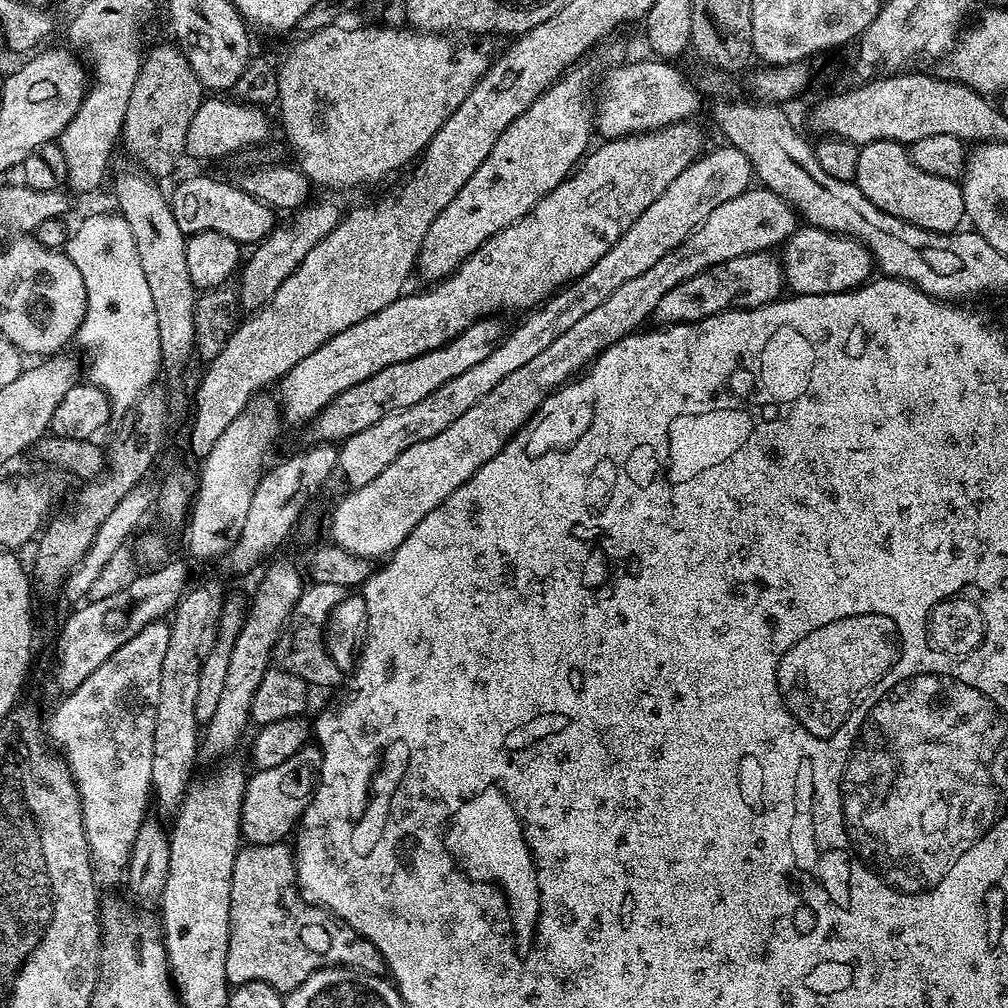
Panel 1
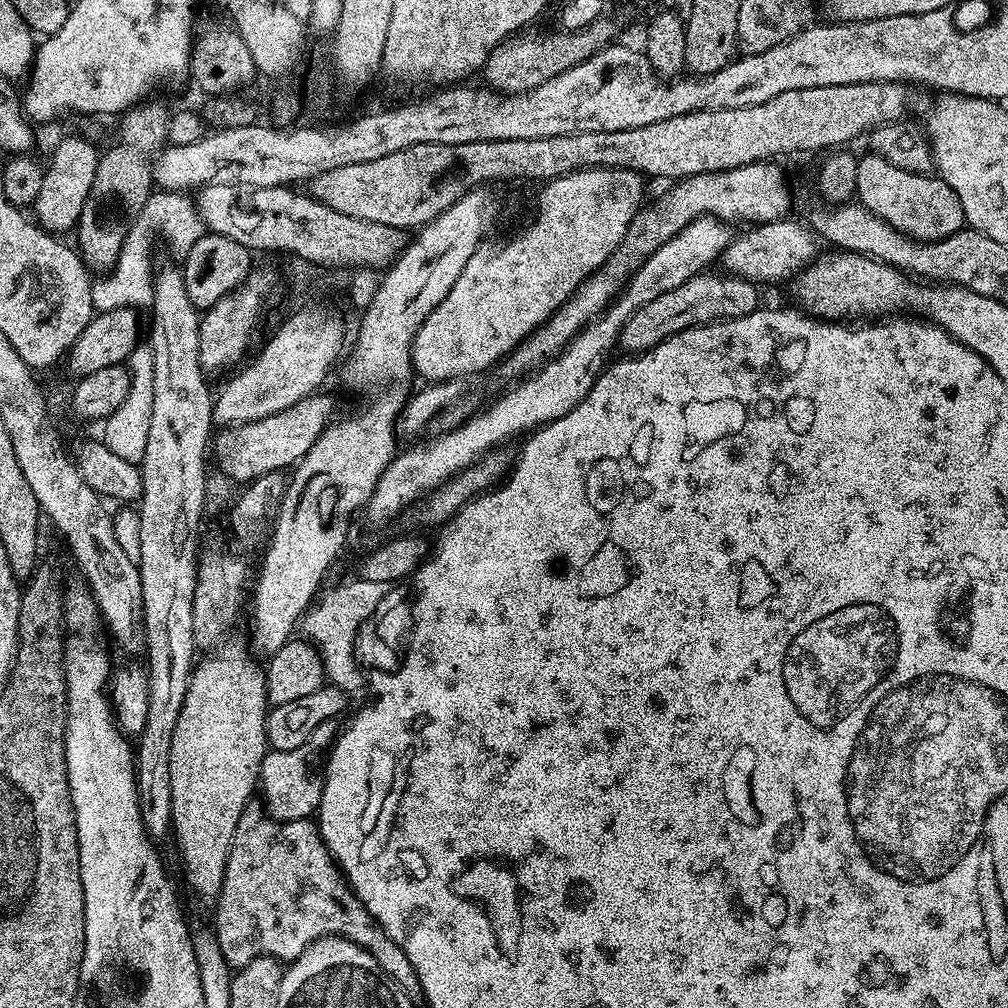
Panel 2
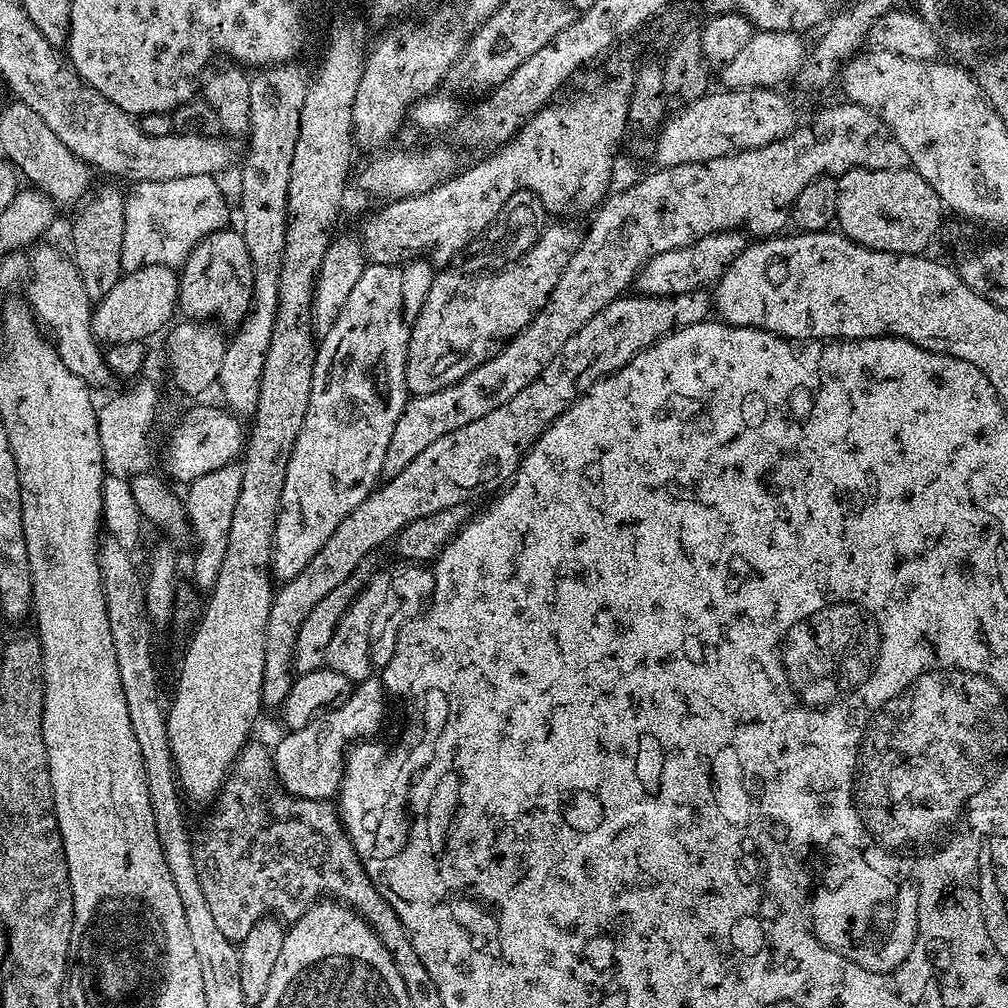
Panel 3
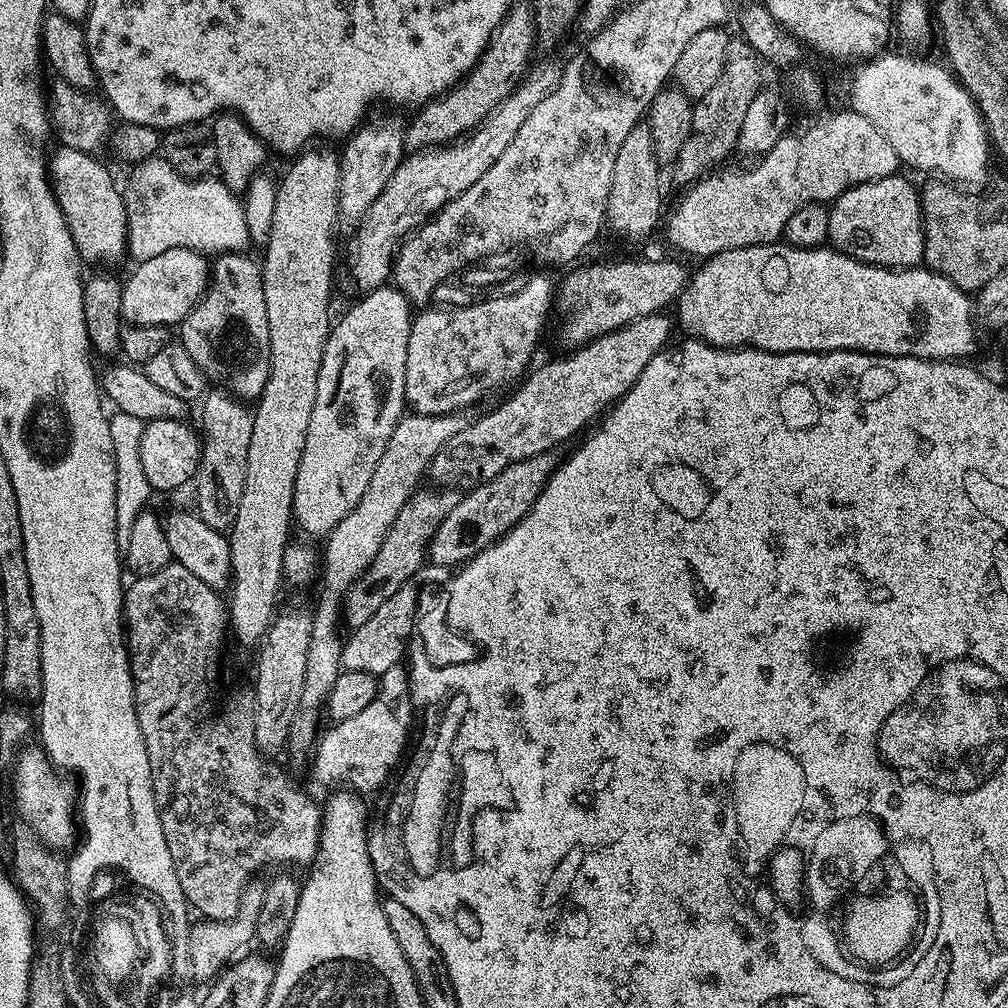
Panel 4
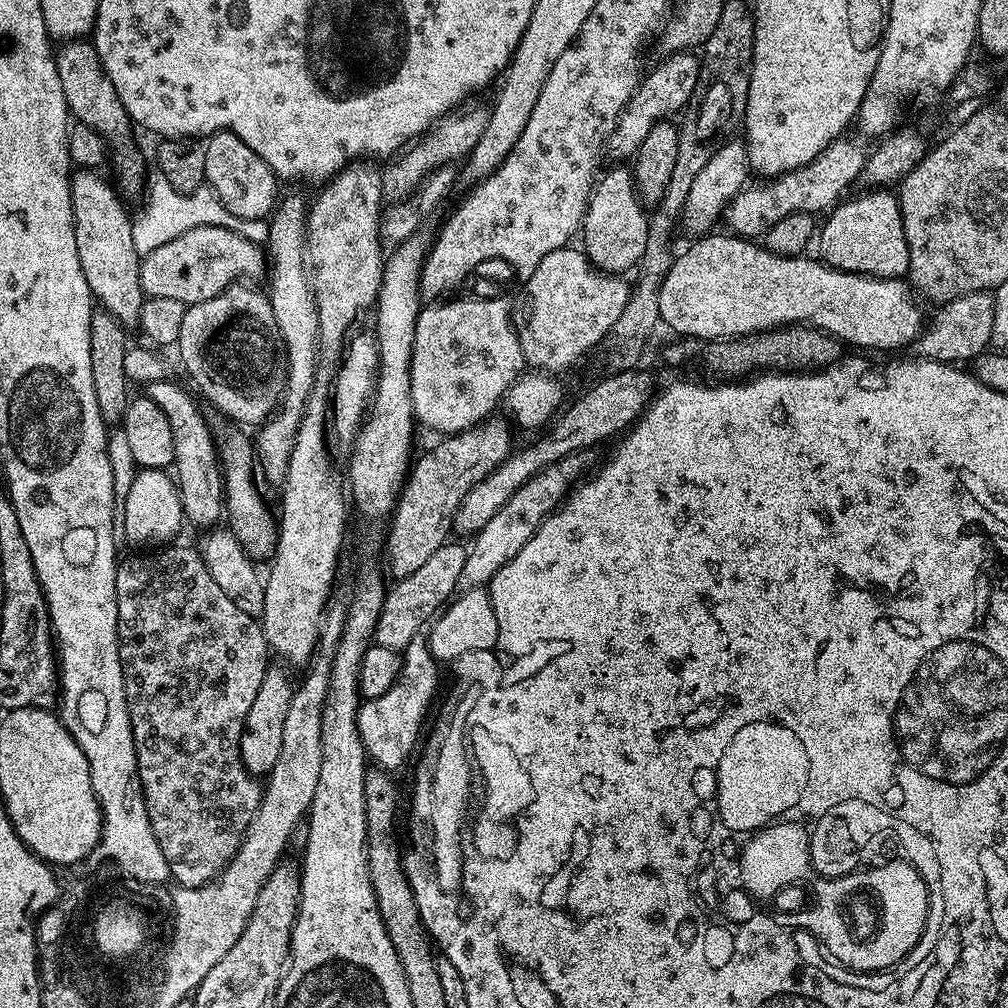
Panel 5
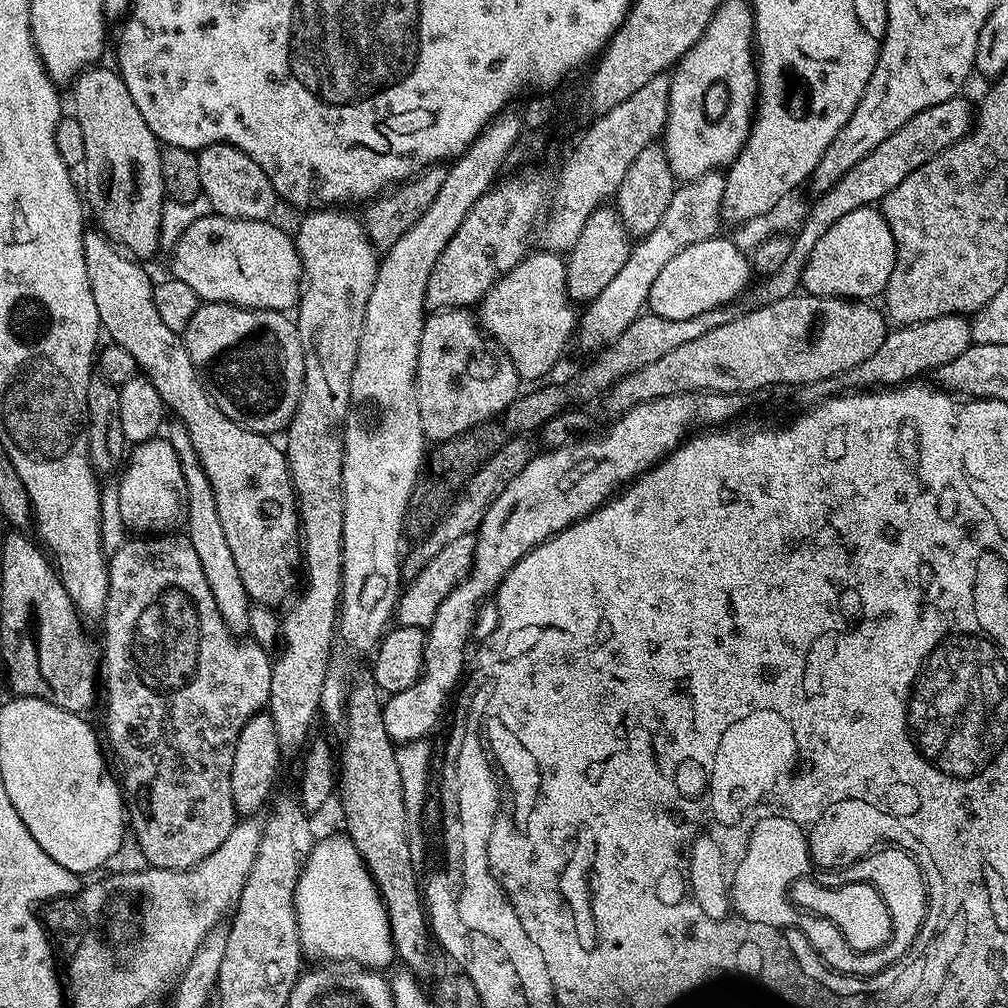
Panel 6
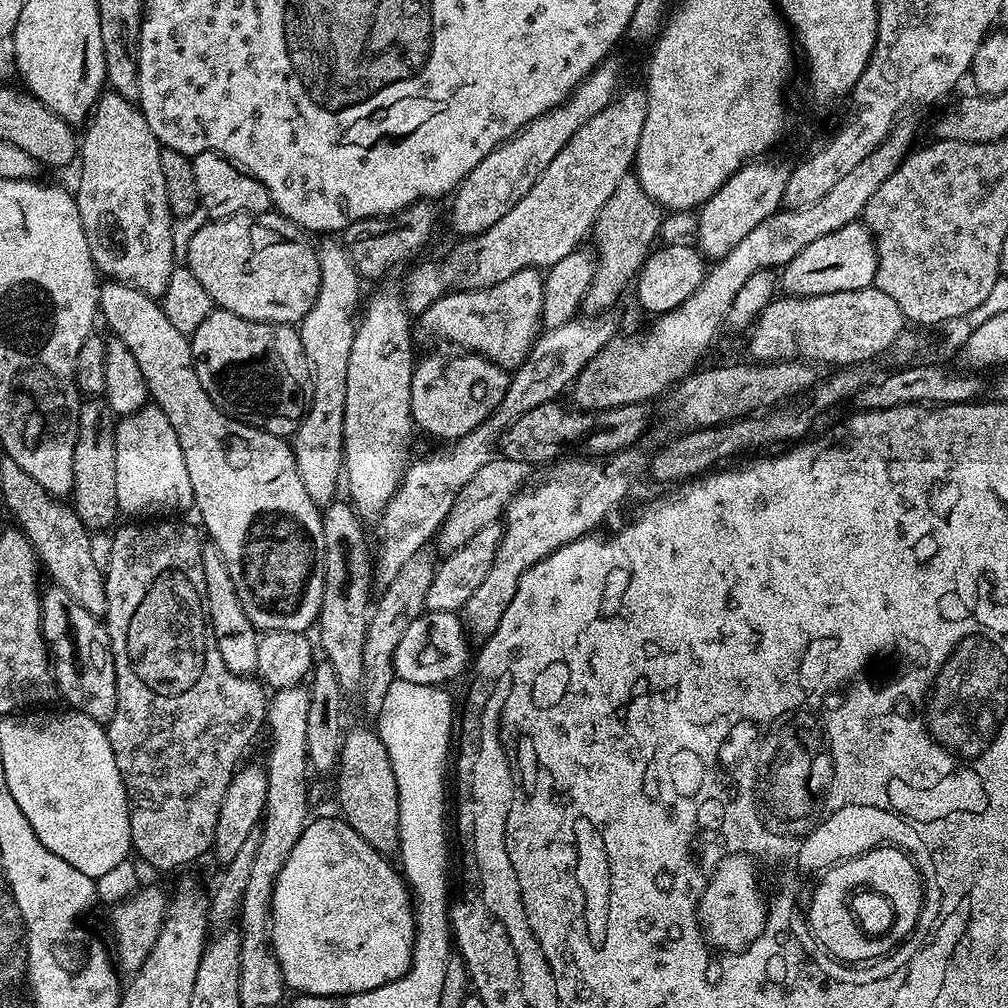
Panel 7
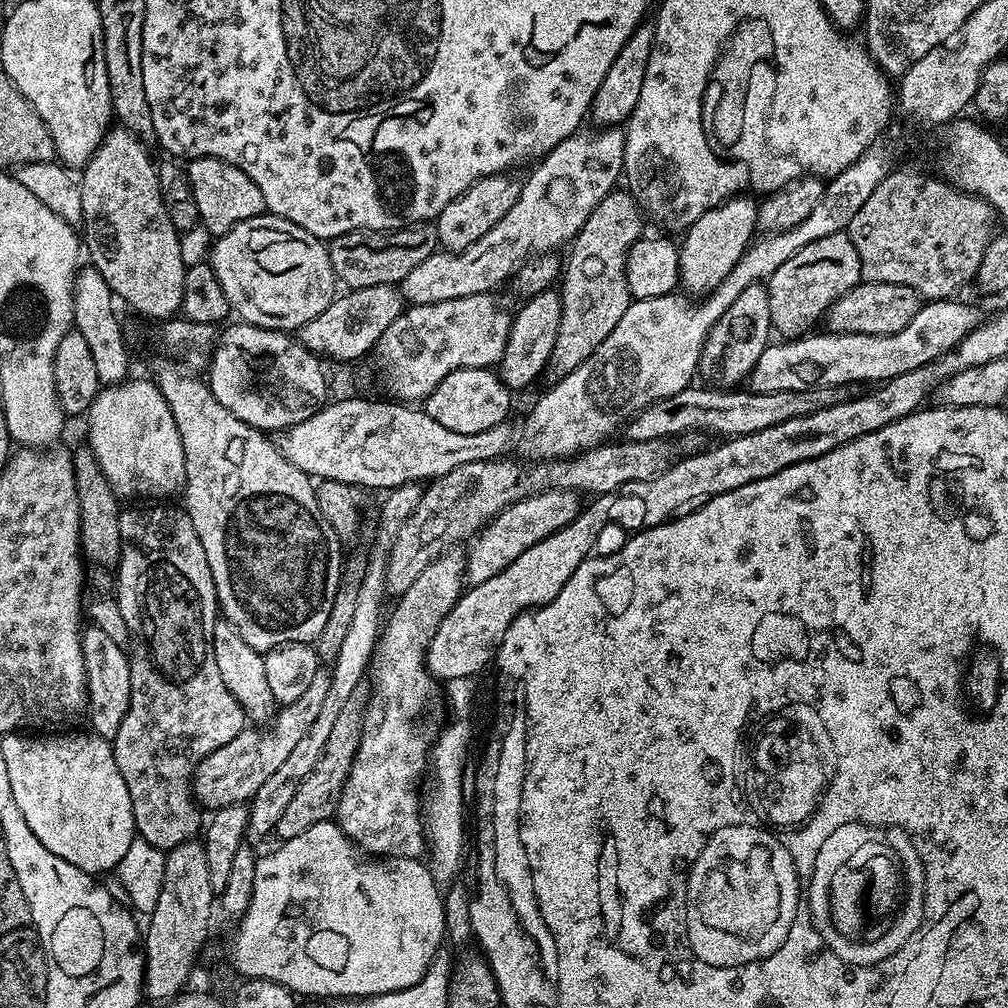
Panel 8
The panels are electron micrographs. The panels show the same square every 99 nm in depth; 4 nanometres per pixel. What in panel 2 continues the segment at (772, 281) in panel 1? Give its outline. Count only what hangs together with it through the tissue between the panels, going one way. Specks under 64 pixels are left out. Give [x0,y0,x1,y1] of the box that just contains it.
[619,270,762,354]

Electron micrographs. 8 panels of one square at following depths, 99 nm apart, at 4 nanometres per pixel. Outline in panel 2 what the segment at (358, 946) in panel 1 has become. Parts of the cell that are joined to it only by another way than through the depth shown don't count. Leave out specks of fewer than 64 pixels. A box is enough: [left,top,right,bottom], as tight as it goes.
[214,802,424,1005]

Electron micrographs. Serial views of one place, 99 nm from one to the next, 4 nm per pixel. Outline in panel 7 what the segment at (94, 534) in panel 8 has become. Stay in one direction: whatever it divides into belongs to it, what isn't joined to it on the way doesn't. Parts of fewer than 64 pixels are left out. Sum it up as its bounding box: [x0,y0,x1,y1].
[70,398,120,530]

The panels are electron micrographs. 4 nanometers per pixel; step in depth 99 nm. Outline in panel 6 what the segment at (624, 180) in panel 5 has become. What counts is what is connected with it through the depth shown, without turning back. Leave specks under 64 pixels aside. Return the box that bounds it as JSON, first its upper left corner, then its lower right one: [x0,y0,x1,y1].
[566,206,634,305]

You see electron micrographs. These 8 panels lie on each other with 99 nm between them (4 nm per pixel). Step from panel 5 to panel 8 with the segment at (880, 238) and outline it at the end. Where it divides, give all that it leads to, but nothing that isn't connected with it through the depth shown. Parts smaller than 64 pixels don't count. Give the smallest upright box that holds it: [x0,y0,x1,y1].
[766,232,861,338]

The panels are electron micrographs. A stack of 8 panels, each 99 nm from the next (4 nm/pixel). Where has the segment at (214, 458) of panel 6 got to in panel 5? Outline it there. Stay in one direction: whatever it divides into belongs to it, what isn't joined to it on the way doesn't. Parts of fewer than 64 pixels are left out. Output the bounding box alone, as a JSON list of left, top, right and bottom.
[71,170,278,562]

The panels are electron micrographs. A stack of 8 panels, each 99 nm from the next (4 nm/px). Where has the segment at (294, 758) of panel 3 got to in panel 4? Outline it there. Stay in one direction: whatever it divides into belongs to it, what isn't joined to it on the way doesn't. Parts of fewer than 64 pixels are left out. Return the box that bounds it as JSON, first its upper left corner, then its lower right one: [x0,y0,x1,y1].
[312,666,414,780]

